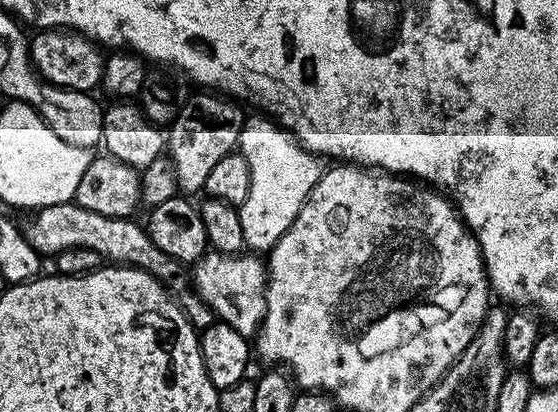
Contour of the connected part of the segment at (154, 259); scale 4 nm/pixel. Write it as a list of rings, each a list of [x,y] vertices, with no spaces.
[[[73,202],[39,208],[33,216],[34,220],[24,224],[24,235],[29,244],[43,257],[53,258],[69,248],[88,246],[88,250],[96,250],[96,254],[100,254],[103,261],[129,264],[132,268],[139,268],[155,276],[170,291],[171,297],[182,305],[184,318],[188,318],[195,330],[211,328],[215,324],[214,311],[210,309],[208,302],[204,302],[204,298],[198,296],[187,269],[170,254],[164,254],[164,250],[160,250],[160,246],[152,242],[145,227],[139,221],[137,224],[137,219],[108,218],[104,214],[95,214],[93,210],[84,210],[84,206]]]

